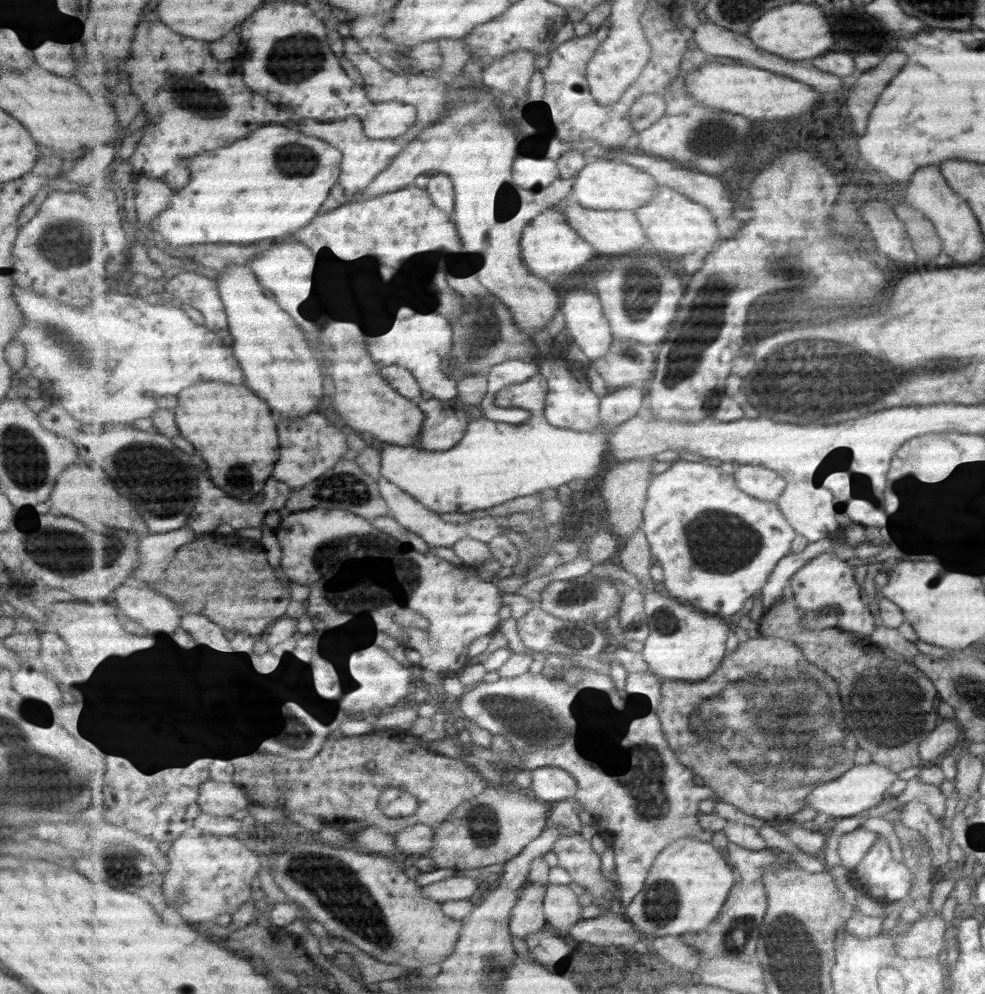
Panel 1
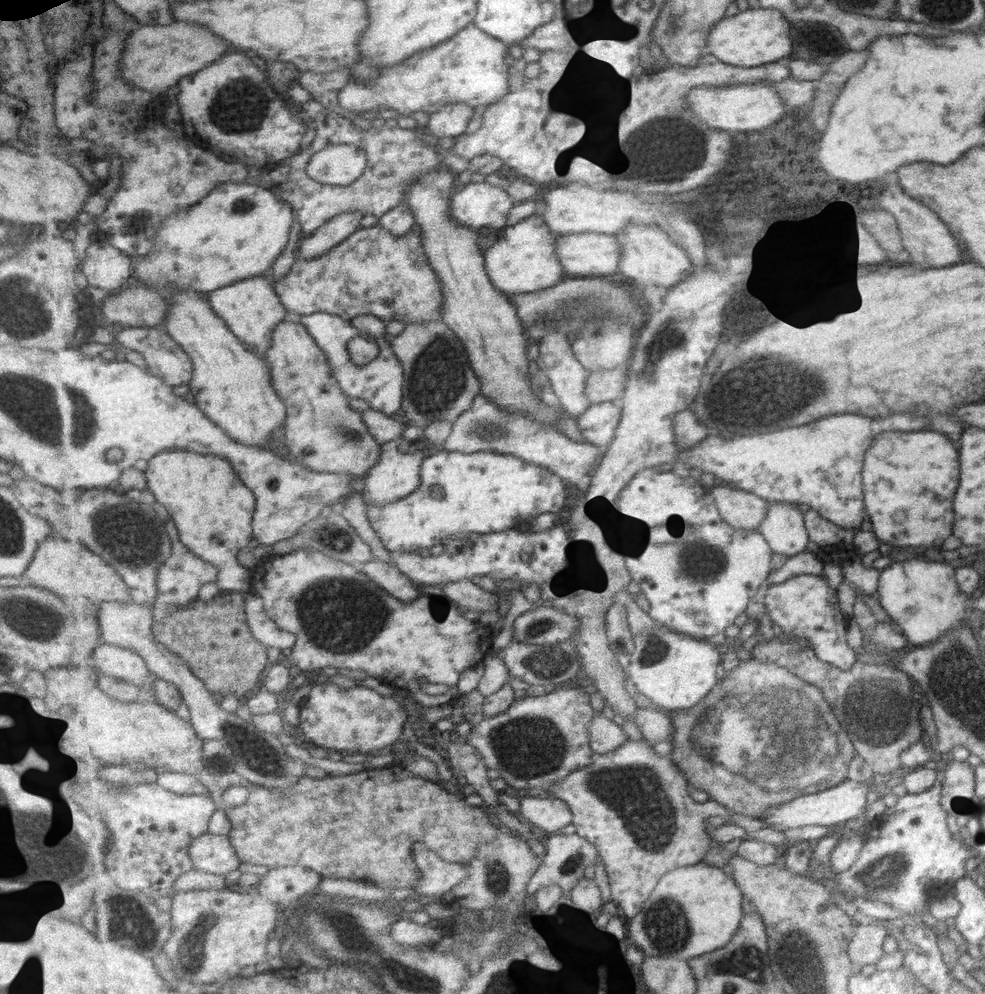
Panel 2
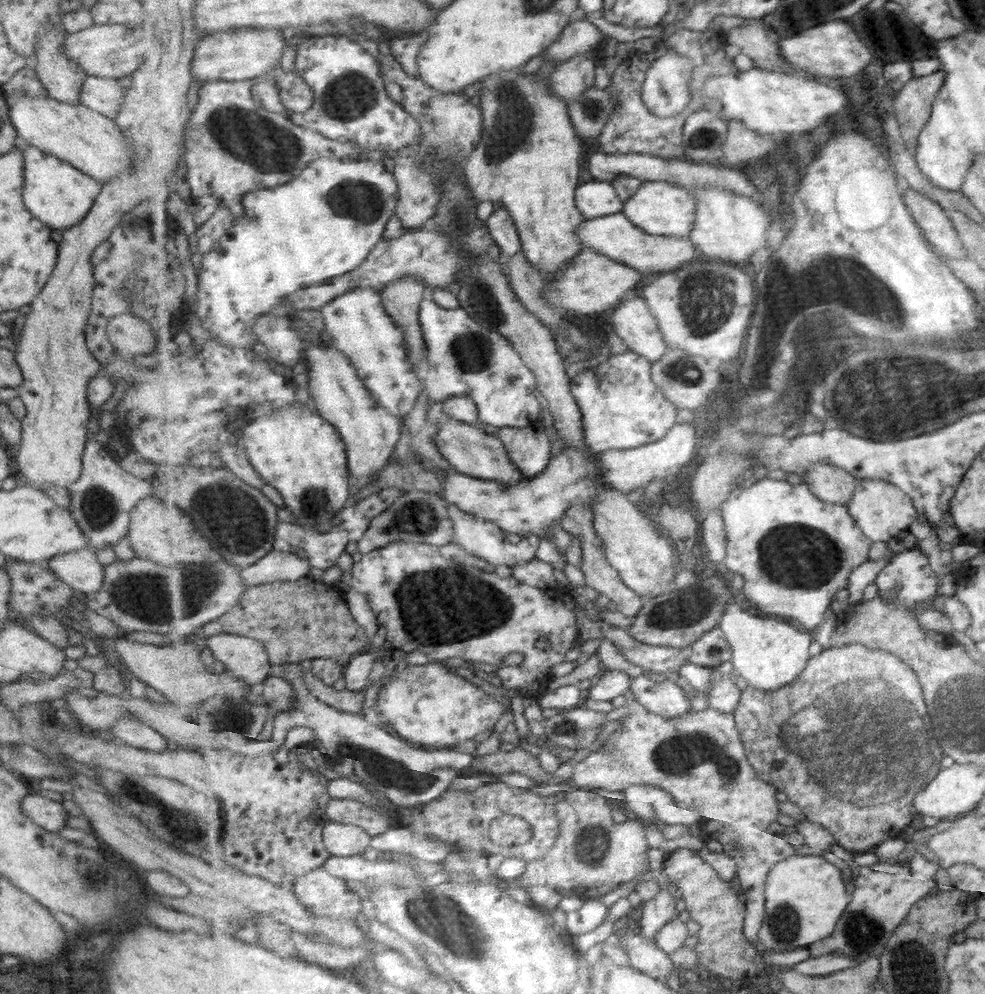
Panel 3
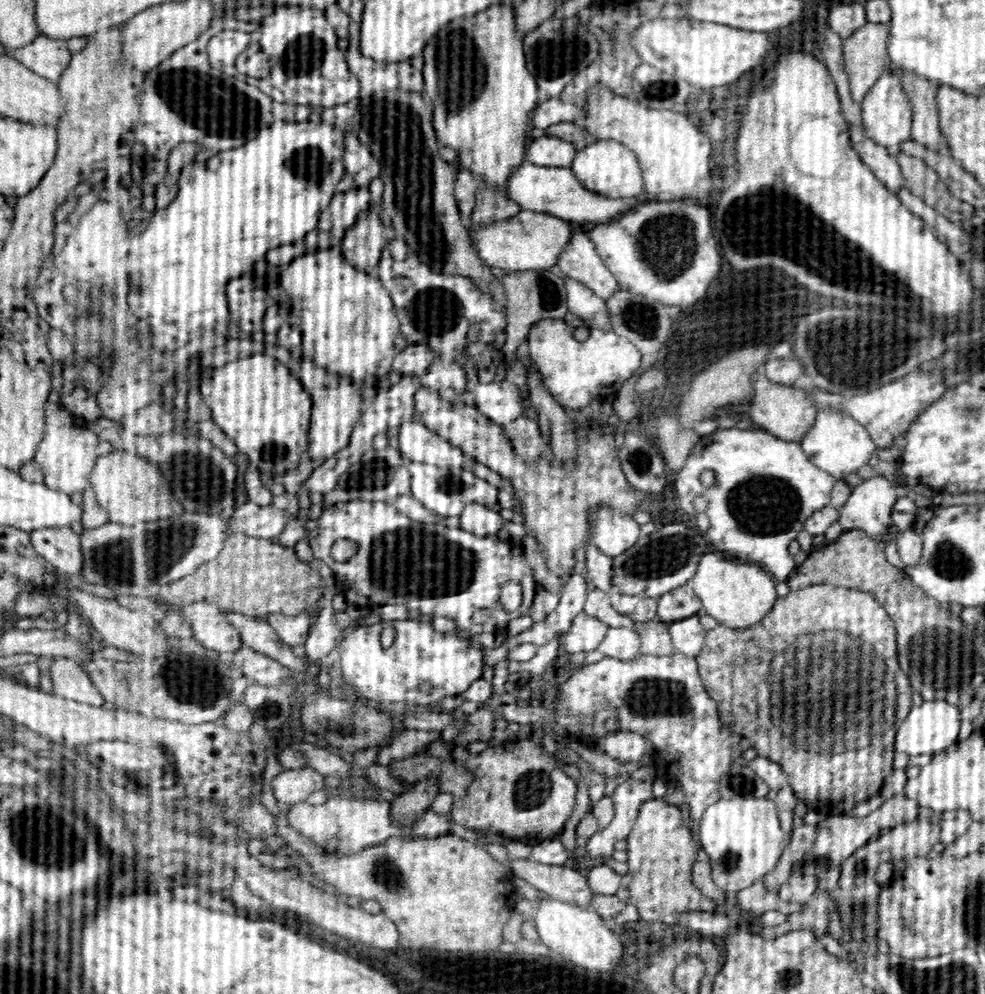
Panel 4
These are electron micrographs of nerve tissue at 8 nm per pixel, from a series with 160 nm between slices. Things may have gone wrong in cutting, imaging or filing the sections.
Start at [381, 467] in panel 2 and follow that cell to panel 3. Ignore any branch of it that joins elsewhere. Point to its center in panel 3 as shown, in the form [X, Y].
[530, 450]

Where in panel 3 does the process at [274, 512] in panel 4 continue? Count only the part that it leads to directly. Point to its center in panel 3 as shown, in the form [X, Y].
[277, 567]

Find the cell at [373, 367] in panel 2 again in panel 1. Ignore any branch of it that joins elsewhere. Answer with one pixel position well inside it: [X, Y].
[423, 344]

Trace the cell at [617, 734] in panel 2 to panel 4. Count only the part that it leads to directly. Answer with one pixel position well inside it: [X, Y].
[621, 644]

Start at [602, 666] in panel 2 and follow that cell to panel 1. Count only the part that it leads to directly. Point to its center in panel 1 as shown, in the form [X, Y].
[626, 490]

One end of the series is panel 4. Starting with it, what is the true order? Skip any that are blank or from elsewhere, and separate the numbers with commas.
4, 3, 1, 2

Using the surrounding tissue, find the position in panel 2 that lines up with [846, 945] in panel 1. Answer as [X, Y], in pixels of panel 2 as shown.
[856, 950]

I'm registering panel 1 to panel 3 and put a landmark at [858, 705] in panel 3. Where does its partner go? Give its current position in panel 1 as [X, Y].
[774, 692]

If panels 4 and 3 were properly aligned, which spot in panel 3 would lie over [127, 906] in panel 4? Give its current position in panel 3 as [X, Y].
[182, 948]

